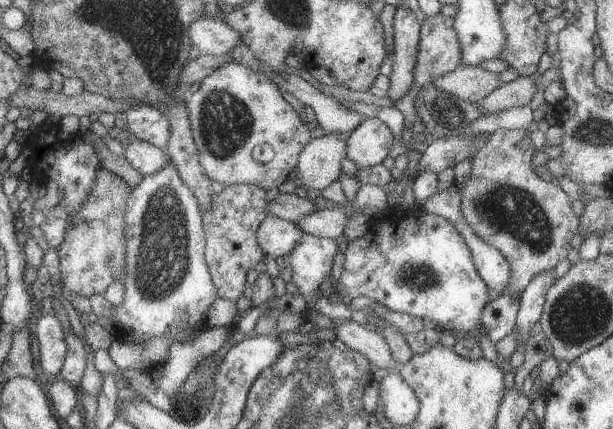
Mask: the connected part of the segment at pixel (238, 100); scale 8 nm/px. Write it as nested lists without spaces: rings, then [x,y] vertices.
[[[223,63],[219,69],[205,77],[199,91],[189,93],[185,101],[201,167],[207,178],[224,187],[243,183],[261,187],[263,191],[278,188],[296,169],[303,147],[312,141],[312,131],[309,131],[307,123],[303,123],[295,109],[283,99],[271,77],[263,71],[253,71],[247,65]]]

